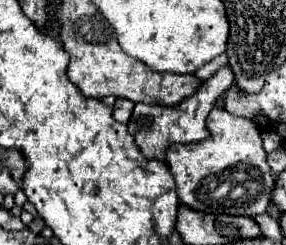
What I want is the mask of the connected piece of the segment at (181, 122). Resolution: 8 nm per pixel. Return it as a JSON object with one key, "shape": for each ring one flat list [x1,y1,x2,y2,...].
{"shape":[[230,66,220,68,216,74,212,74,208,80,204,80,198,90,184,98,180,104,176,106,158,106,158,104,136,104,132,118,128,122,128,130,134,132,134,140,140,146,140,150,144,152,146,158,156,158,162,160,166,158,166,148,172,142,200,142,206,140,206,136,210,134,206,128,206,118,210,114,210,110,214,108,216,100,232,86,234,82,234,74,230,70]]}

